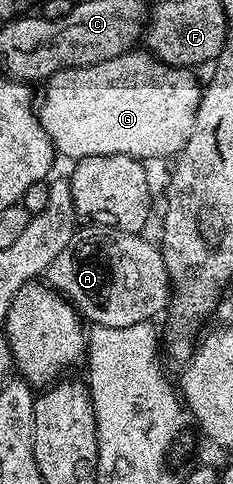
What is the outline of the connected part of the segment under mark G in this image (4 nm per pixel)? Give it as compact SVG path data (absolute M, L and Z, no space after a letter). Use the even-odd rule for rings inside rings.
M141 49L132 51L124 51L119 57L111 57L111 61L99 61L95 65L87 65L86 67L72 67L71 69L63 69L59 73L55 73L50 79L44 80L43 87L45 92L39 95L39 102L36 104L35 110L37 120L43 125L43 129L47 133L47 137L53 142L53 150L58 156L61 155L68 161L76 161L83 157L103 157L104 155L126 155L132 159L142 161L150 161L149 159L165 159L176 157L181 154L181 150L187 145L187 141L191 137L191 129L195 125L195 113L201 104L202 84L197 84L197 79L192 70L183 67L172 67L166 63L158 61L154 56L146 53Z

